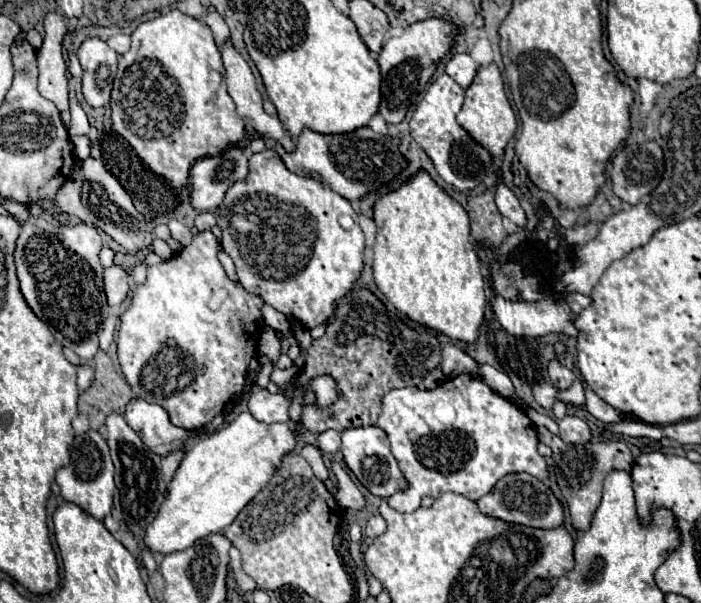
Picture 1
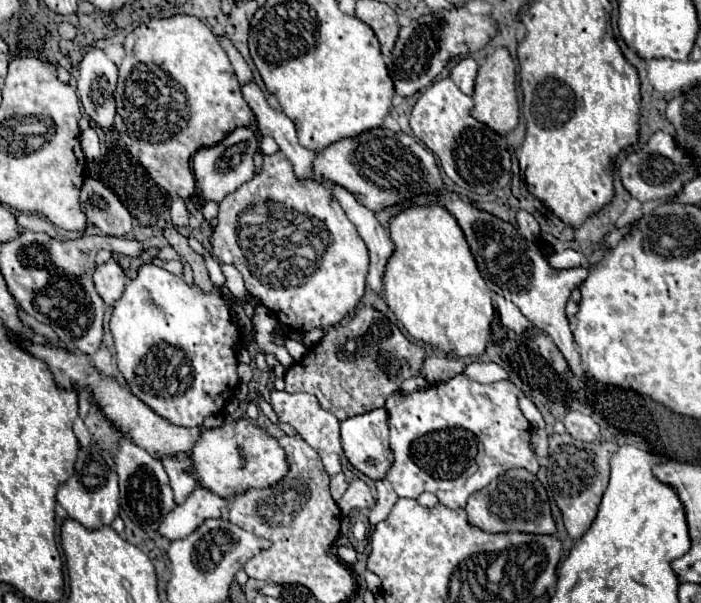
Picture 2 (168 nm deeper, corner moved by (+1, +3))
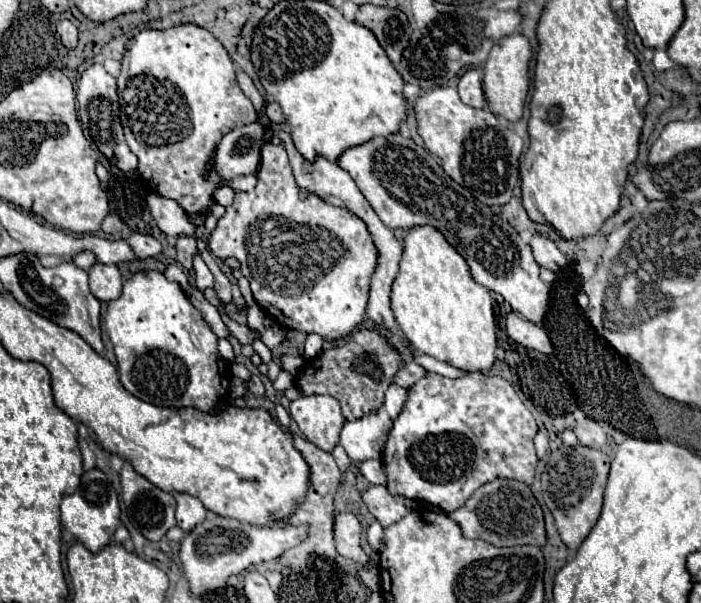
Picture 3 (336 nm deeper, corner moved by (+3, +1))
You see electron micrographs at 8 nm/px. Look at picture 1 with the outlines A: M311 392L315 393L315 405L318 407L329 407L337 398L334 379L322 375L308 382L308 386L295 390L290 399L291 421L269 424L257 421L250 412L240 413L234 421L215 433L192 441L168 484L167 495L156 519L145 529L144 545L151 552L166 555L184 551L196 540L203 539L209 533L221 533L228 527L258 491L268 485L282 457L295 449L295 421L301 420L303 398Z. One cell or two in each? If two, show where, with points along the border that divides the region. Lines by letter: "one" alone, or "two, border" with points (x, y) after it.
A: one

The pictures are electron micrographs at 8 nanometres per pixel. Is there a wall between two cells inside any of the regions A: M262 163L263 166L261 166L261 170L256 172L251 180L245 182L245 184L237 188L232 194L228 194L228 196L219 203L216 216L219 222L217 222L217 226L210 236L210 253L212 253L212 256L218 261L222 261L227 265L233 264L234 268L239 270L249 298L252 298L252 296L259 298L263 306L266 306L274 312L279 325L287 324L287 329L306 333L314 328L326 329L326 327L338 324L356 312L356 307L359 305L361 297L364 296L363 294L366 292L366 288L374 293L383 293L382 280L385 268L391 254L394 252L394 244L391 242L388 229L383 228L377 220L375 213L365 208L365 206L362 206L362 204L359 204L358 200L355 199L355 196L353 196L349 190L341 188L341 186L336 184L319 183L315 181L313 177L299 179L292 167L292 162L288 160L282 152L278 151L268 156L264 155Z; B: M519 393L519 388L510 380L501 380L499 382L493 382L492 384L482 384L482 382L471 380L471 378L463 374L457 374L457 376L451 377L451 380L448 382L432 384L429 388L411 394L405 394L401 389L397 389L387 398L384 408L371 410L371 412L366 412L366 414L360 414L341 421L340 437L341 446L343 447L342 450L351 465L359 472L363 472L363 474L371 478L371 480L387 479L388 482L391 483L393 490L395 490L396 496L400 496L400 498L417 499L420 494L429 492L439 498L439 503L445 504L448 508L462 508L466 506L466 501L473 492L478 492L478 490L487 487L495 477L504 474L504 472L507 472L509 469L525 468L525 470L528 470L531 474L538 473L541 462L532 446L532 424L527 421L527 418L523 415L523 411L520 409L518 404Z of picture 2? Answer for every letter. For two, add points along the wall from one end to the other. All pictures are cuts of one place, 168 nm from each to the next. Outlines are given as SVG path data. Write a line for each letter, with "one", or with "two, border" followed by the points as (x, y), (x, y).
A: two, border (325, 184), (366, 245), (369, 258), (365, 278), (367, 287)
B: two, border (384, 408), (389, 431), (389, 448), (393, 456), (386, 478)

